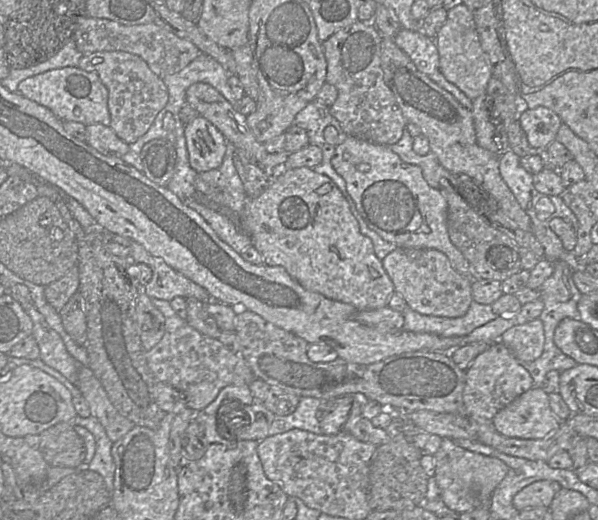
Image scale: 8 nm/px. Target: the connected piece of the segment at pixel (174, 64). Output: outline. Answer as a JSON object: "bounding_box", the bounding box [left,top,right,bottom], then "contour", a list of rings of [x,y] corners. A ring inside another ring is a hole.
{"bounding_box":[72,16,202,78],"contour":[[[87,16],[79,23],[72,38],[83,55],[96,51],[122,51],[137,55],[161,78],[180,72],[202,53],[191,41],[152,23],[127,26],[105,18]]]}

